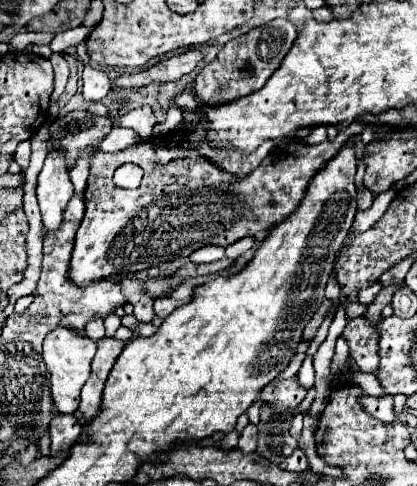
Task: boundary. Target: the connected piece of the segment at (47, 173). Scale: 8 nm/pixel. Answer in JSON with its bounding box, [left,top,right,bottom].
[38,150,74,230]

